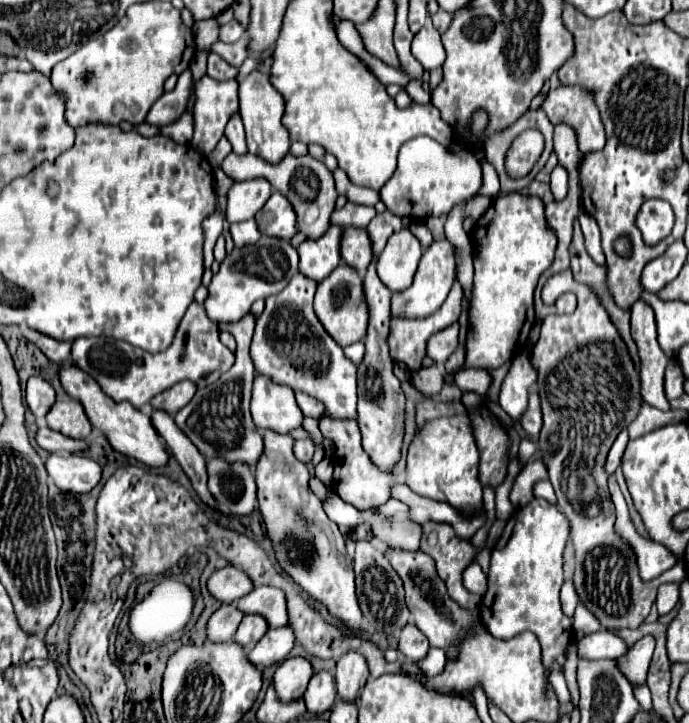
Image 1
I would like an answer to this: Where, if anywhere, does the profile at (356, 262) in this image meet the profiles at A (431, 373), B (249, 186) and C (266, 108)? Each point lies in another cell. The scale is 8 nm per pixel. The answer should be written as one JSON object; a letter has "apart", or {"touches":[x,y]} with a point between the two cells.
{"A":"apart","B":"apart","C":"apart"}

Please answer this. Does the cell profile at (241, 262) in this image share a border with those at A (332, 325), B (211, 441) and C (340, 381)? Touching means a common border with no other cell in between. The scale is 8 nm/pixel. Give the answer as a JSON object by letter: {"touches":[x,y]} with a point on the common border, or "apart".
{"A":"apart","B":{"touches":[233,321]},"C":{"touches":[283,288]}}

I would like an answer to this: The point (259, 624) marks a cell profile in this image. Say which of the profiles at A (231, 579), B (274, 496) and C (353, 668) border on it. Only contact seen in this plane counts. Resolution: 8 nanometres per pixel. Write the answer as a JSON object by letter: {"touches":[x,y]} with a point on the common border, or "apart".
{"A":"apart","B":"apart","C":"apart"}

